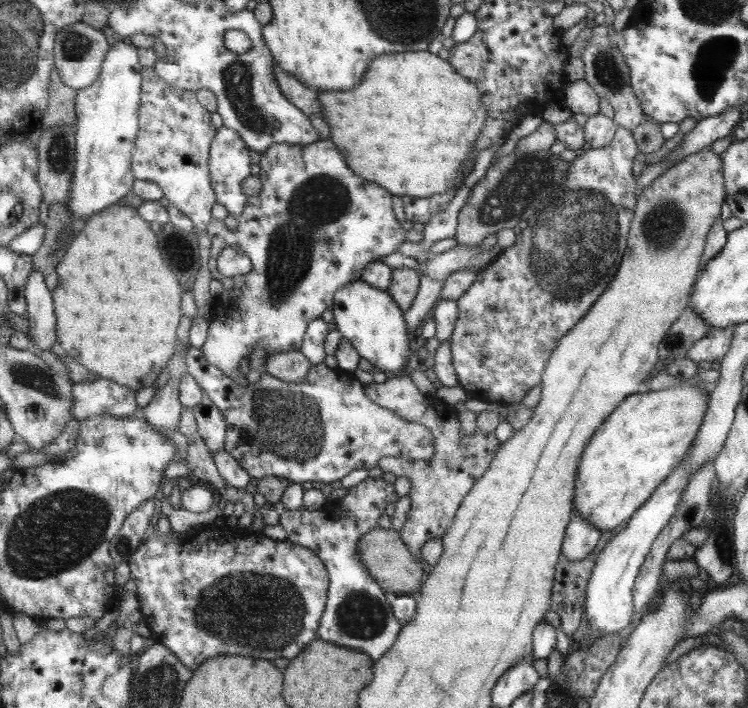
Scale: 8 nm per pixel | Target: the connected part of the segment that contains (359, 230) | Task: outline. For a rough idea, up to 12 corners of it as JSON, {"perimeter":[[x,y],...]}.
{"perimeter":[[329,139],[260,153],[200,348],[240,387],[406,231]]}

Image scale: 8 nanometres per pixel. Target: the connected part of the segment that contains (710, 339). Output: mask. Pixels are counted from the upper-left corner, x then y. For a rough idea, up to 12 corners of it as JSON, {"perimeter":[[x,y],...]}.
{"perimeter":[[709,327],[703,338],[688,348],[693,362],[720,362],[731,336]]}

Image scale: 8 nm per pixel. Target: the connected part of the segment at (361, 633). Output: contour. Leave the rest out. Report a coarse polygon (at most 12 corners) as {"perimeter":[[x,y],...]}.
{"perimeter":[[367,477],[323,512],[285,509],[285,539],[328,573],[317,638],[372,662],[402,627],[357,553],[393,486]]}

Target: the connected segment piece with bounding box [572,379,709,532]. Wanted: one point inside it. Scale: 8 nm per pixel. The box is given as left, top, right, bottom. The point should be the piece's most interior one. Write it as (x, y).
(643, 441)

